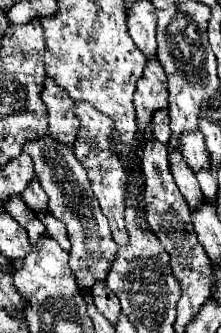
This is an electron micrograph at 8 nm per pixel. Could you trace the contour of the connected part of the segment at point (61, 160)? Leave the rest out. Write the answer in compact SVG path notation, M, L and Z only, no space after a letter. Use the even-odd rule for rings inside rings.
M30 139L24 143L22 151L26 151L34 161L36 177L40 179L46 195L48 195L48 211L66 225L68 237L72 243L70 249L70 269L74 277L78 279L80 287L92 287L96 279L106 279L112 259L116 257L116 243L108 231L108 219L104 217L100 205L96 203L96 197L92 195L88 175L84 167L74 157L74 151L70 147L58 147L50 149L50 139Z

